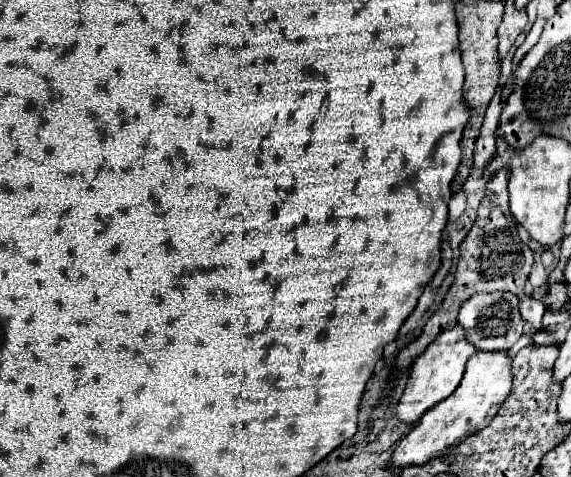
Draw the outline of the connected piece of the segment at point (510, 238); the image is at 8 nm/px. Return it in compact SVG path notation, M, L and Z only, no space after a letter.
M499 169L489 179L487 191L485 191L487 195L479 203L477 219L461 243L461 257L457 261L455 279L445 295L441 307L425 323L421 335L417 339L413 339L405 349L399 351L399 355L395 359L395 375L403 375L409 369L409 365L413 363L413 359L419 357L437 339L437 335L445 327L449 327L451 323L457 321L457 313L459 313L461 303L467 301L475 293L491 293L497 289L515 293L520 300L519 310L523 321L527 321L535 329L541 327L541 319L545 313L543 303L523 293L523 285L525 285L525 281L531 273L531 265L533 265L533 251L525 243L521 243L521 239L519 239L515 217L511 215L509 205L507 205L507 179L509 179L509 169Z

